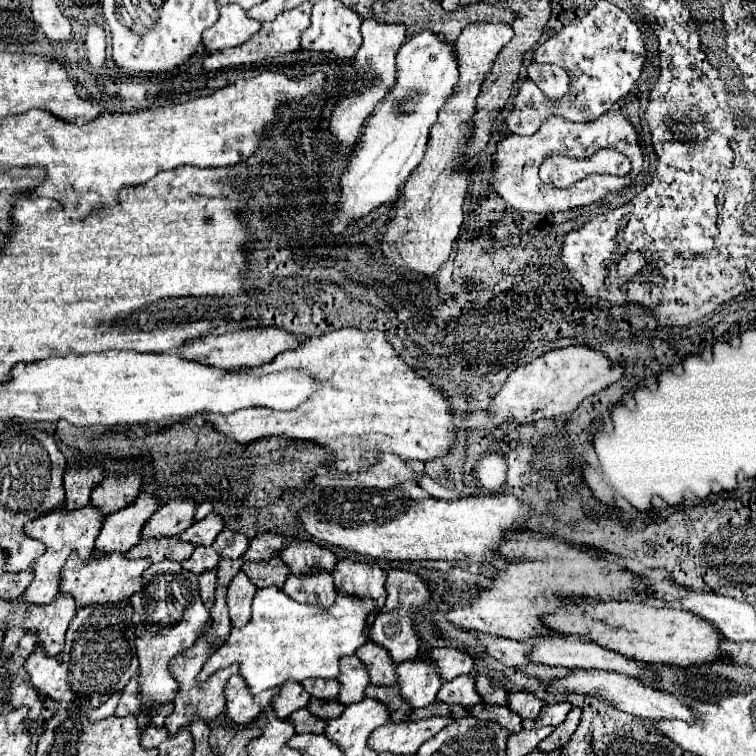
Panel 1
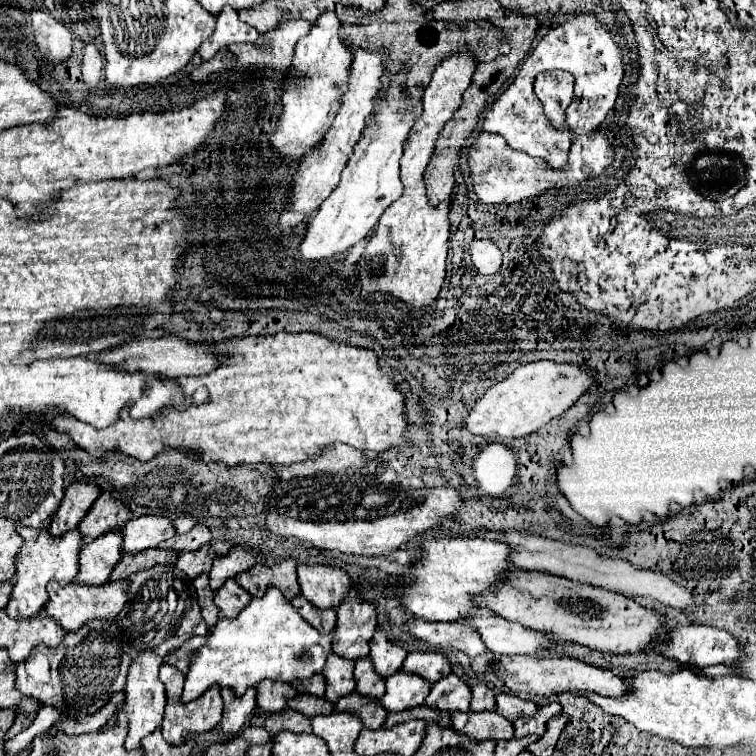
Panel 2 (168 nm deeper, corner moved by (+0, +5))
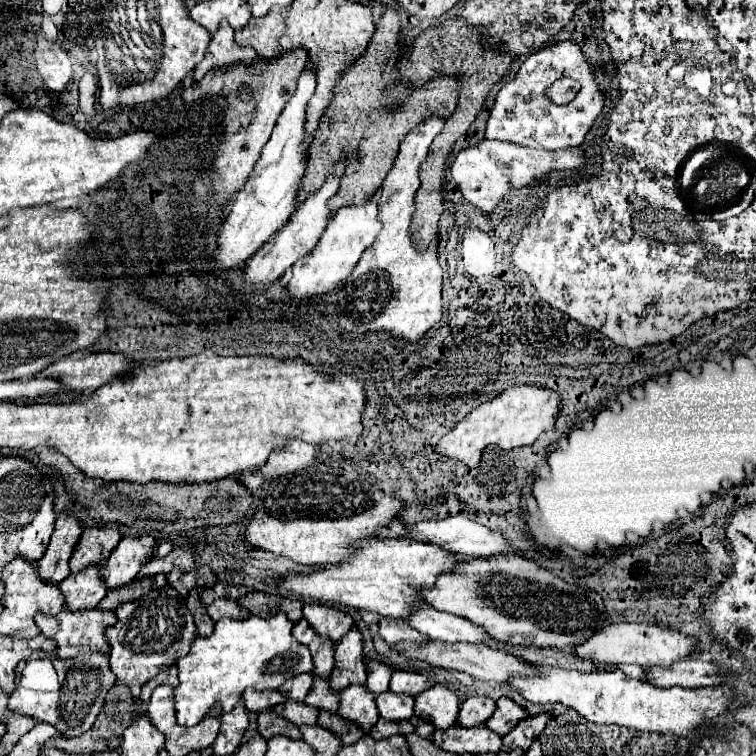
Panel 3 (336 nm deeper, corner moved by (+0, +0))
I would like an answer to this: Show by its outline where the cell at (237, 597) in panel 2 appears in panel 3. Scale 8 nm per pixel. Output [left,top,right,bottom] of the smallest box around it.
[207,598,249,622]

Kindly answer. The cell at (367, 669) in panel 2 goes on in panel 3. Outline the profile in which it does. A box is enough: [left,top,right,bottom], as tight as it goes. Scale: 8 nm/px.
[337,686,379,734]

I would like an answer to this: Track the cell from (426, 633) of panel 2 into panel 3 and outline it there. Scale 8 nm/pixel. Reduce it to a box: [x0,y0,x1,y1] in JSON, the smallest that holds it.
[379,618,427,646]

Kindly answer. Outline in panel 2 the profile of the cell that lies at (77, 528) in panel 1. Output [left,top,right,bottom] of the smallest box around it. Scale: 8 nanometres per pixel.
[7,525,83,619]

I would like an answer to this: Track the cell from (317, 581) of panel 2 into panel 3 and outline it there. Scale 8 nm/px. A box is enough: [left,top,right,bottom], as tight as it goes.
[303,604,353,644]

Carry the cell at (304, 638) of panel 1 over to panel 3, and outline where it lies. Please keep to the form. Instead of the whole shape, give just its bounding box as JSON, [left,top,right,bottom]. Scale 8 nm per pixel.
[173,614,313,726]

